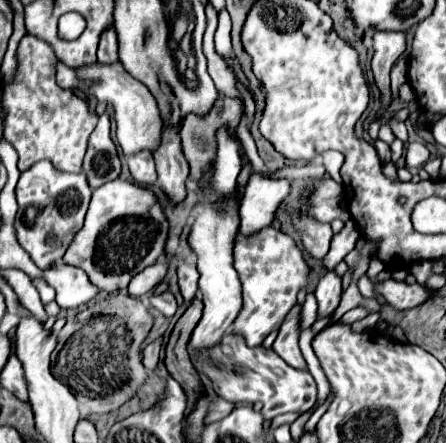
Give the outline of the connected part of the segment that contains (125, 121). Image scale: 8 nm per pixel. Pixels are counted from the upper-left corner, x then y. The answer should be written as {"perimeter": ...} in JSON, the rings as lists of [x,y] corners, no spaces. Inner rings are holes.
{"perimeter":[[[120,62],[110,64],[110,66],[92,64],[92,66],[78,68],[76,72],[78,72],[80,80],[100,80],[100,82],[92,84],[88,88],[88,92],[94,94],[98,98],[98,102],[108,102],[114,106],[114,110],[116,110],[116,140],[126,158],[132,154],[138,154],[142,150],[150,150],[150,152],[158,150],[162,120],[160,120],[160,112],[158,112],[154,96],[142,82],[132,78],[124,70],[124,66],[120,66]]]}

